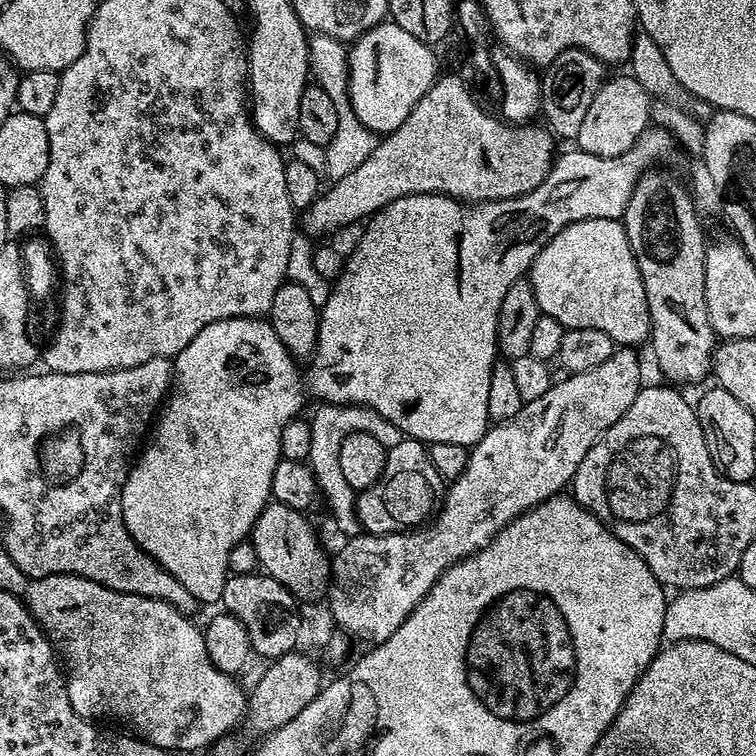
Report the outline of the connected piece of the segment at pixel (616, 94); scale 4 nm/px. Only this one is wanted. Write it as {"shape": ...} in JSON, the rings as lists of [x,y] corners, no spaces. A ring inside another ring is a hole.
{"shape":[[[632,75],[605,79],[598,94],[594,94],[594,102],[590,102],[590,110],[586,110],[586,118],[582,118],[582,130],[578,130],[575,147],[578,146],[580,152],[602,158],[626,154],[650,126],[650,117],[654,112],[654,104],[651,102],[648,91]]]}

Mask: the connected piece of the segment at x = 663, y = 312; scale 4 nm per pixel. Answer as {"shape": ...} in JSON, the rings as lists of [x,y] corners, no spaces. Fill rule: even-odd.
{"shape":[[[664,170],[649,171],[638,182],[634,194],[630,194],[622,223],[634,258],[638,262],[642,282],[646,286],[646,302],[652,319],[652,356],[656,359],[661,374],[665,376],[665,381],[684,386],[680,384],[696,384],[704,375],[707,377],[711,373],[712,353],[718,337],[712,331],[706,310],[706,239],[704,240],[704,232],[700,229],[696,204],[692,201],[691,194],[670,173],[660,171]]]}

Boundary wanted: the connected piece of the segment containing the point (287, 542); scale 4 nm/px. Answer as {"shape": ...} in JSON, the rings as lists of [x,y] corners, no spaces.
{"shape":[[[269,502],[258,514],[250,537],[260,568],[292,591],[297,601],[325,599],[332,578],[329,553],[324,553],[309,517],[285,504]]]}

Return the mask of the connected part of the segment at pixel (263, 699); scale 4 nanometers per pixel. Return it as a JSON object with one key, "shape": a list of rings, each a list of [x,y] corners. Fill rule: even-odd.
{"shape":[[[293,650],[267,665],[264,677],[256,684],[253,692],[246,696],[246,724],[249,724],[259,734],[267,734],[286,726],[290,718],[295,718],[314,698],[322,687],[320,680],[320,668],[308,656],[303,656],[300,650]]]}

